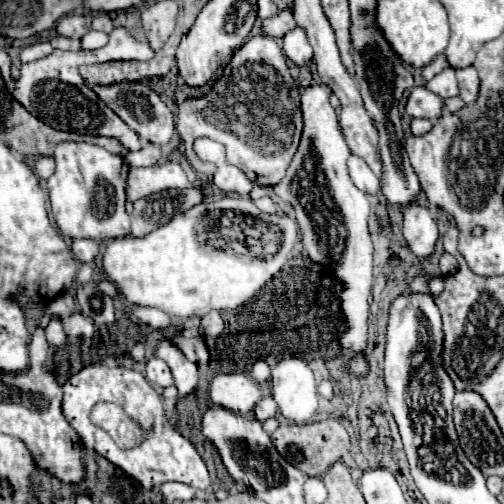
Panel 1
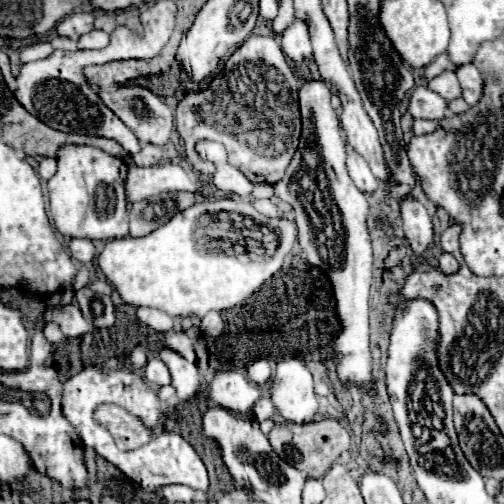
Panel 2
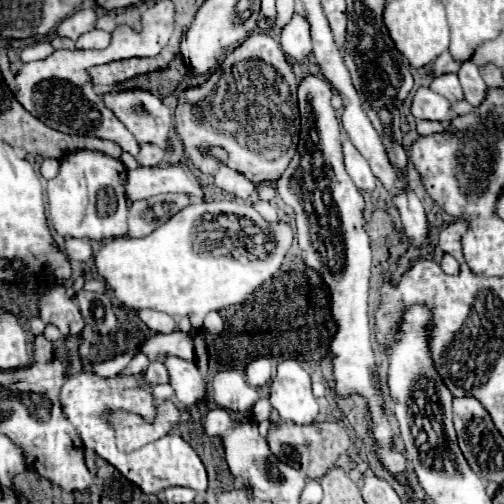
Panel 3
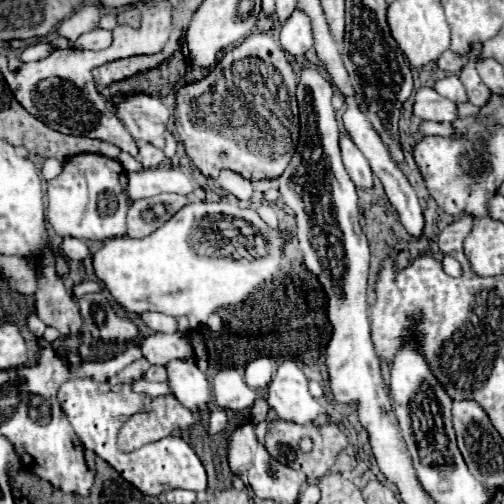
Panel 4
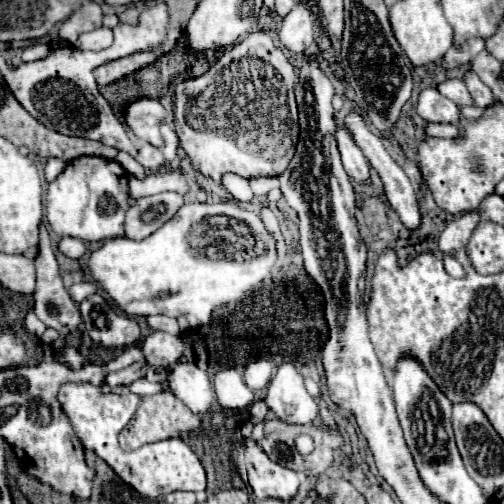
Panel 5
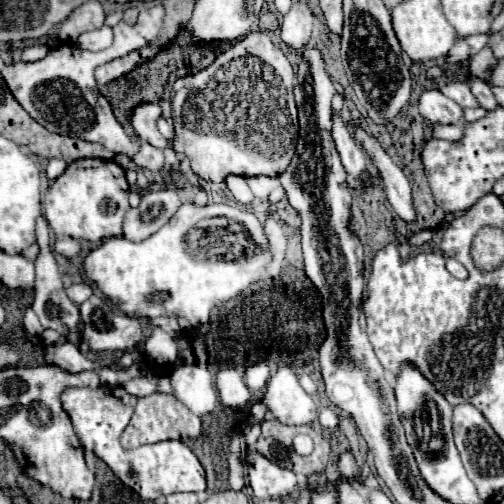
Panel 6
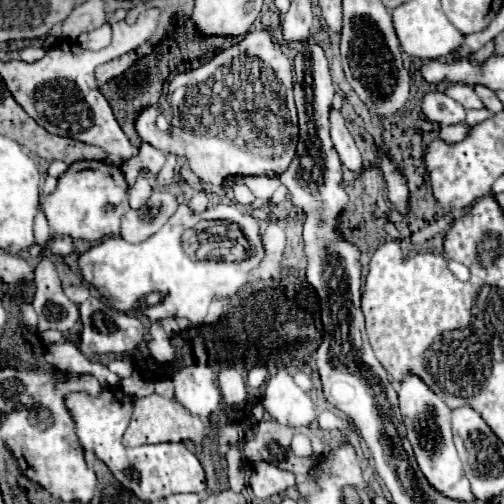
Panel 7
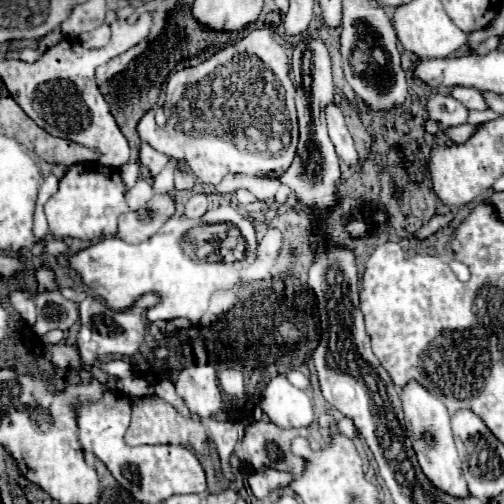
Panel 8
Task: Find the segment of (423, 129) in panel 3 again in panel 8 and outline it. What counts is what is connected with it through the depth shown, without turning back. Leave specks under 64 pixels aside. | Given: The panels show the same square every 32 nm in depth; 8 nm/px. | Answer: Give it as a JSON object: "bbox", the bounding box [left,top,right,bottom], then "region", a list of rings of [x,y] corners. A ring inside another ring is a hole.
{"bbox":[446,124,480,144],"region":[[[462,124],[462,126],[448,128],[448,130],[446,130],[446,136],[448,136],[448,140],[452,140],[454,144],[464,144],[468,138],[474,136],[474,132],[476,132],[478,128],[480,128],[478,124]]]}

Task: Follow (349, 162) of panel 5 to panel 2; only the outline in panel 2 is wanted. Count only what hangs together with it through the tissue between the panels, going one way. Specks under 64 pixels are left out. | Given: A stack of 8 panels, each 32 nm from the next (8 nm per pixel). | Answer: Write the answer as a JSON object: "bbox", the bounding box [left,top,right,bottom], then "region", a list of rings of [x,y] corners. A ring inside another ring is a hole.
{"bbox":[346,144,380,192],"region":[[[346,144],[346,154],[348,154],[346,168],[348,168],[348,174],[350,174],[352,182],[360,190],[364,190],[364,192],[374,192],[378,188],[378,182],[380,180],[370,172],[368,162],[360,154],[356,154],[356,150],[350,144]]]}

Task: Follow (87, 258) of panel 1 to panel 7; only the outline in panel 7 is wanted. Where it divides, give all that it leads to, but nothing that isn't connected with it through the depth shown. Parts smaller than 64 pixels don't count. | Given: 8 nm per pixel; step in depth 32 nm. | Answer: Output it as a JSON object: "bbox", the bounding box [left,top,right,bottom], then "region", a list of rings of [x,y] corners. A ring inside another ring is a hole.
{"bbox":[48,238,74,256],"region":[[[54,238],[54,242],[48,244],[48,250],[54,256],[66,256],[74,250],[74,246],[72,246],[72,240],[68,240],[68,238]]]}

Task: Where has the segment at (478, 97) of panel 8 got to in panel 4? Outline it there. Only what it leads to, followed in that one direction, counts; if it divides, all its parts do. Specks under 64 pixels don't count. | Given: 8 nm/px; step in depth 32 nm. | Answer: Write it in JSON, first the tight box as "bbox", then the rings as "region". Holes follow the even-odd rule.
{"bbox":[434,76,468,104],"region":[[[448,76],[448,78],[442,78],[434,84],[434,90],[438,94],[442,94],[444,98],[450,98],[452,102],[456,104],[464,104],[468,102],[468,94],[466,94],[466,88],[464,84],[456,78],[456,76]]]}

